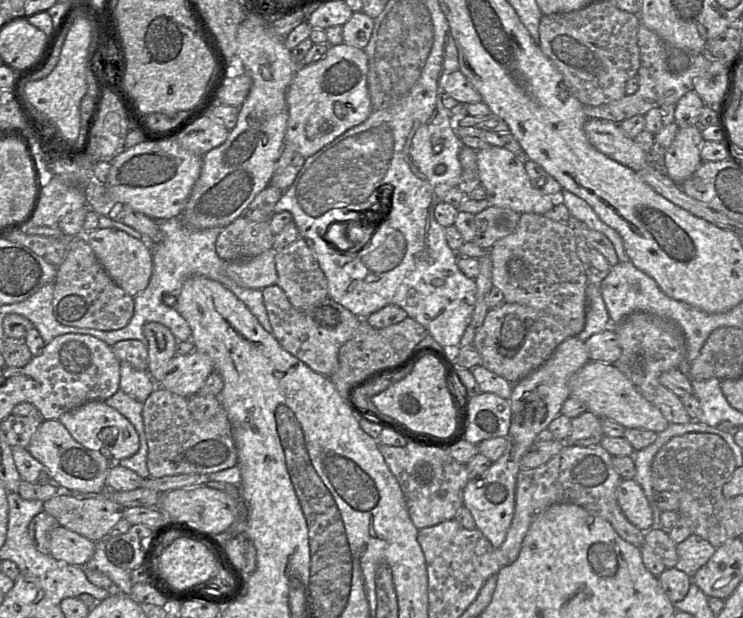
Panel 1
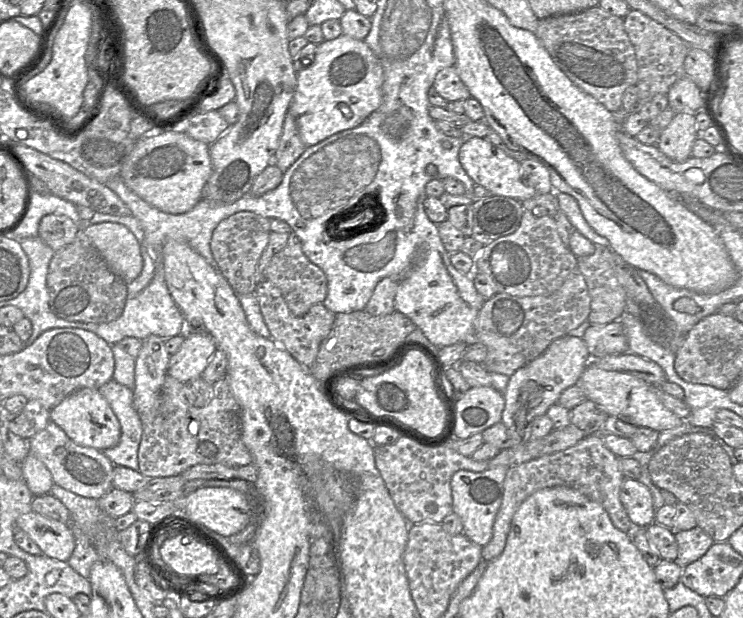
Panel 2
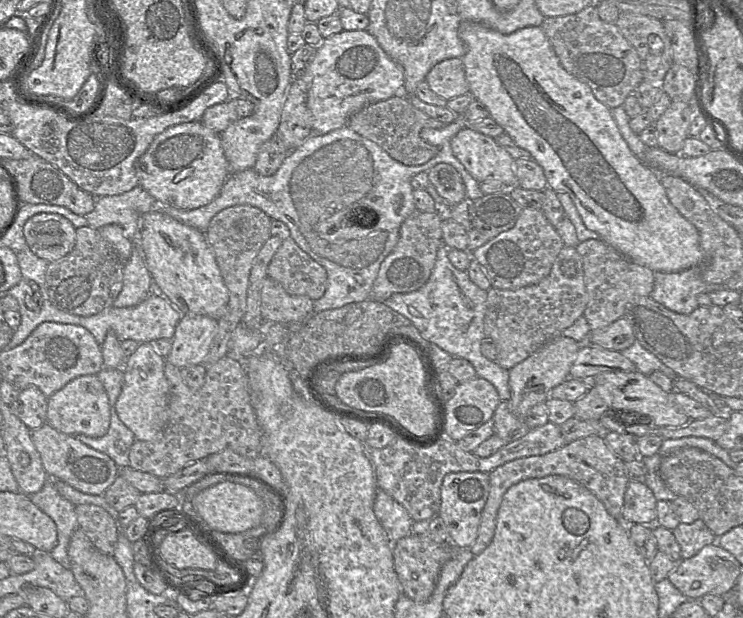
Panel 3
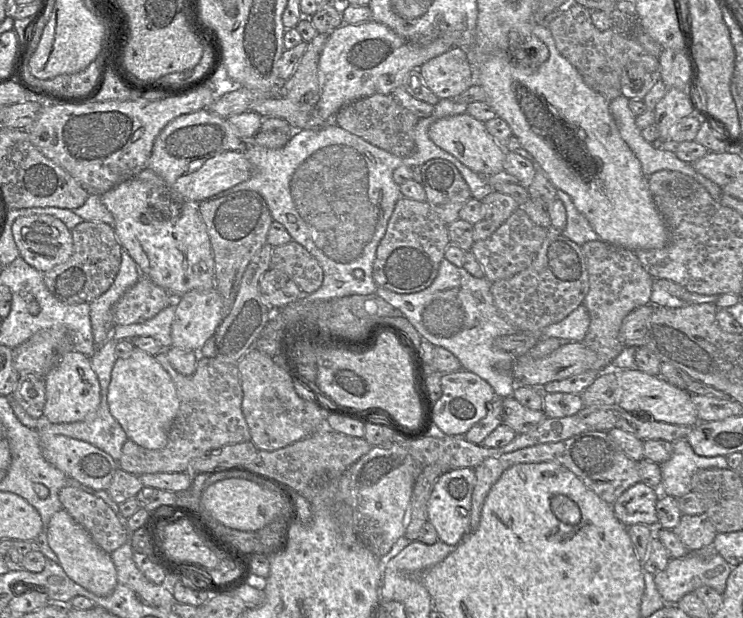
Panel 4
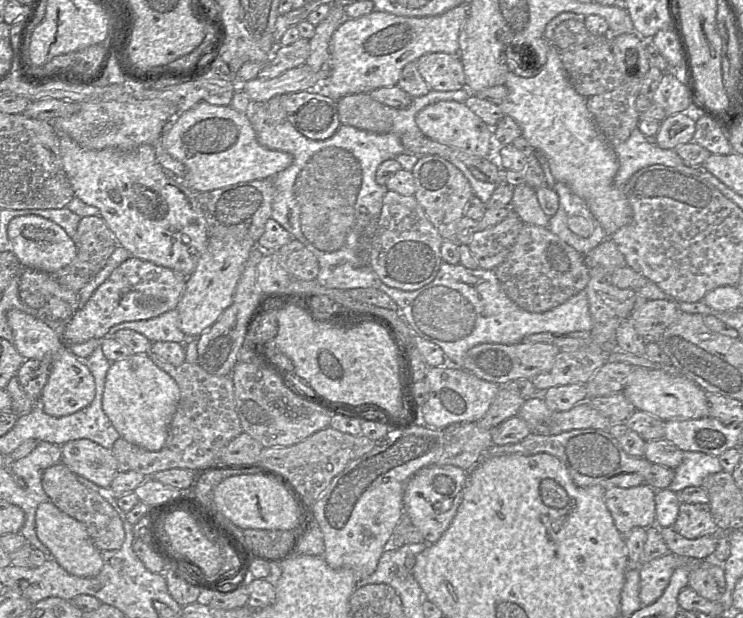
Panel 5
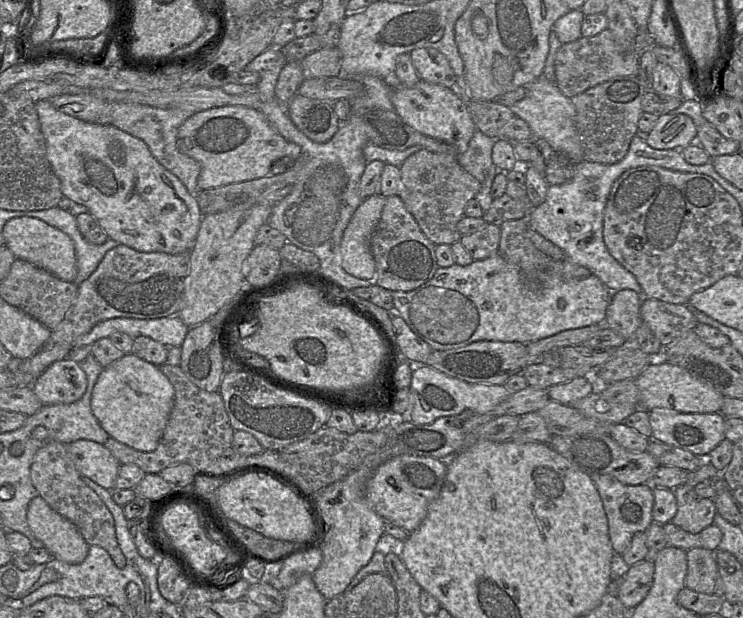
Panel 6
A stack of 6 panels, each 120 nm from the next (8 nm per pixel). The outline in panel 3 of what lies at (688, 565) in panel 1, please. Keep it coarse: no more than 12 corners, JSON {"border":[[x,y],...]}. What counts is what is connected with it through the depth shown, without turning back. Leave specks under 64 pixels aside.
{"border":[[701,519],[680,522],[672,532],[681,560],[717,541]]}

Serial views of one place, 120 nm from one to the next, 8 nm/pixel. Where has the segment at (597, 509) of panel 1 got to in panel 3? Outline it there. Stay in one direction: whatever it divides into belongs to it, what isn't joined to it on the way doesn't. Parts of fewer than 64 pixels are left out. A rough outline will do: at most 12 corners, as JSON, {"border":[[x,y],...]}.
{"border":[[603,435],[489,473],[475,556],[493,539],[505,492],[550,475],[578,482],[622,520],[625,462]]}

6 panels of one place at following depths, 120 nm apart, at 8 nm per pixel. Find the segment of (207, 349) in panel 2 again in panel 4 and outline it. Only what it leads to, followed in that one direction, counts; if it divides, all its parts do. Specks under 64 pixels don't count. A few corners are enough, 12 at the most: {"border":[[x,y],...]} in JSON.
{"border":[[213,288],[175,299],[172,346],[197,351],[223,319]]}

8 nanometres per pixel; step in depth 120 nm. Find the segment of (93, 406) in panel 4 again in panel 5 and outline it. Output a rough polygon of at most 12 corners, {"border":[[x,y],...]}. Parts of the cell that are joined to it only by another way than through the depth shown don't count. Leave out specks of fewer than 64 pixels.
{"border":[[6,318],[22,357],[49,362],[39,399],[61,417],[87,407],[94,377],[44,319]]}

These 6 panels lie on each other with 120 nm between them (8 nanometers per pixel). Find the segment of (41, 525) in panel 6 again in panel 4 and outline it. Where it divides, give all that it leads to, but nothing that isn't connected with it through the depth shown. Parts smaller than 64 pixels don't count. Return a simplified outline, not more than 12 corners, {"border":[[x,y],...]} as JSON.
{"border":[[64,509],[47,541],[75,583],[97,596],[114,591],[110,554]]}

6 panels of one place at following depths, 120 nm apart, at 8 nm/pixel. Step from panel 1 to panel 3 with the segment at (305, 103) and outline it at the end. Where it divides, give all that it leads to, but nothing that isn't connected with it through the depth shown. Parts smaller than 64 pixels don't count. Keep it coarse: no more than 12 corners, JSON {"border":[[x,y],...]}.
{"border":[[367,31],[324,39],[306,66],[313,134],[402,95]]}

